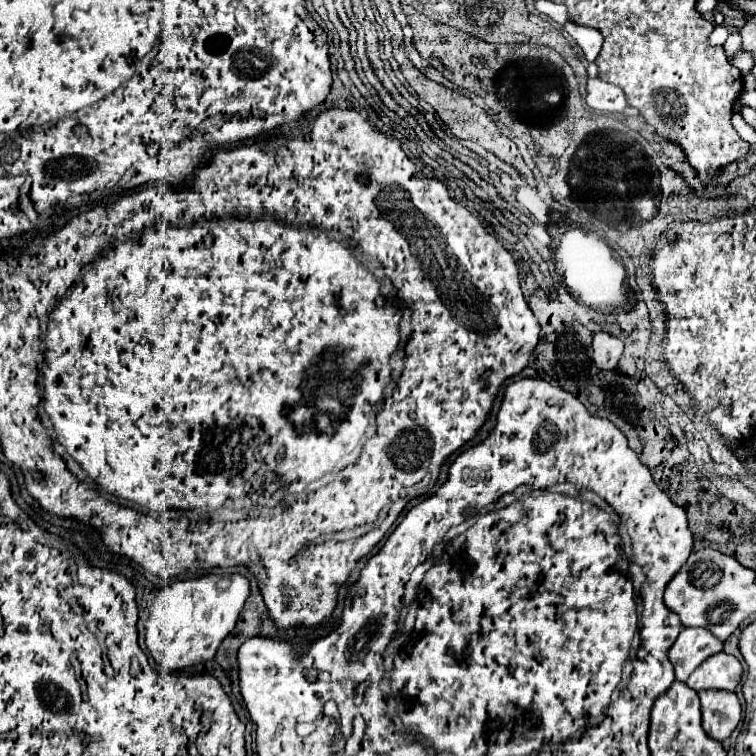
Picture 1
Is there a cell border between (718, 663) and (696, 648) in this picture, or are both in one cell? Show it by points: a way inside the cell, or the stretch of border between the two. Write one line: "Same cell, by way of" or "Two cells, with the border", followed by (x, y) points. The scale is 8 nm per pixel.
Two cells, with the border (685, 682), (707, 658), (723, 651)

